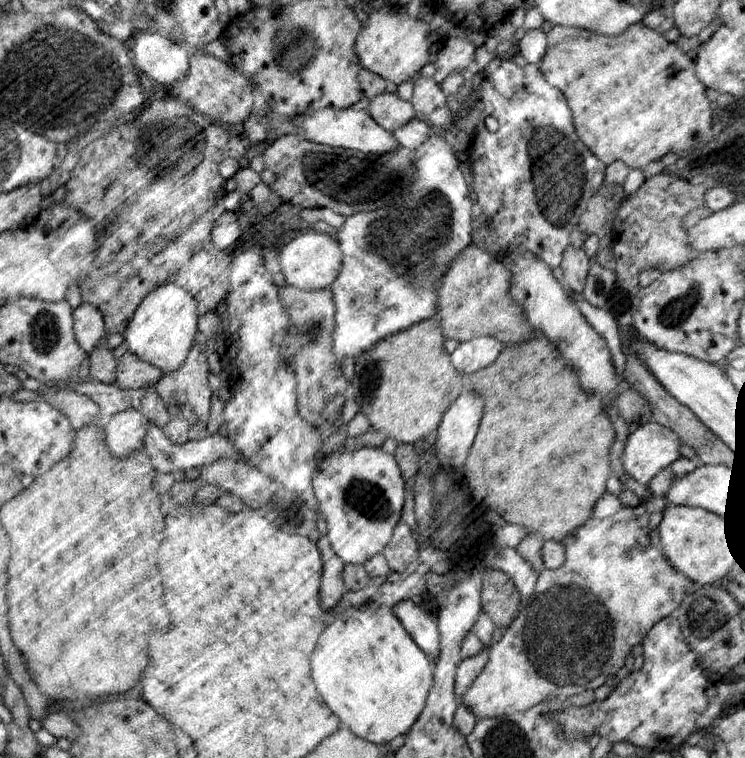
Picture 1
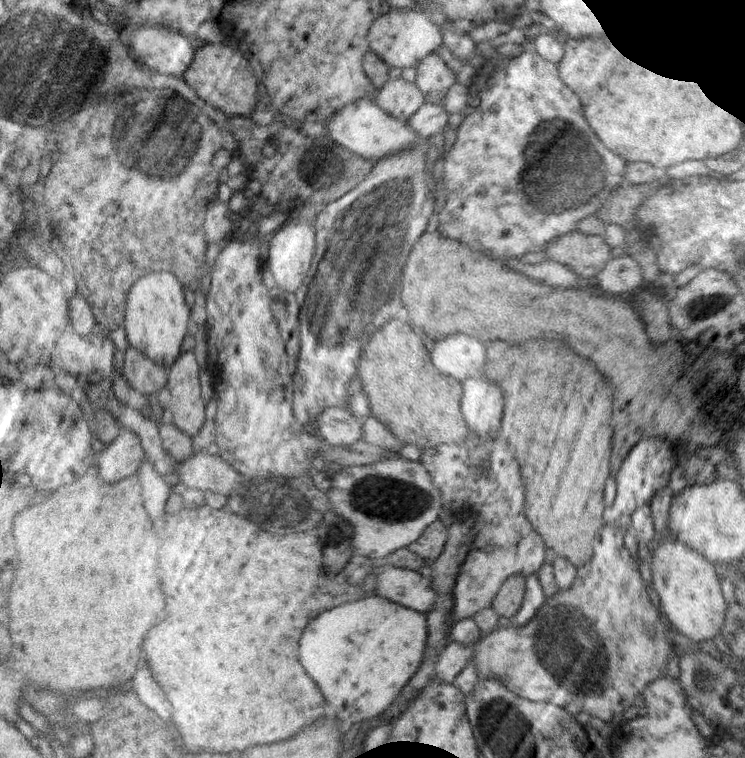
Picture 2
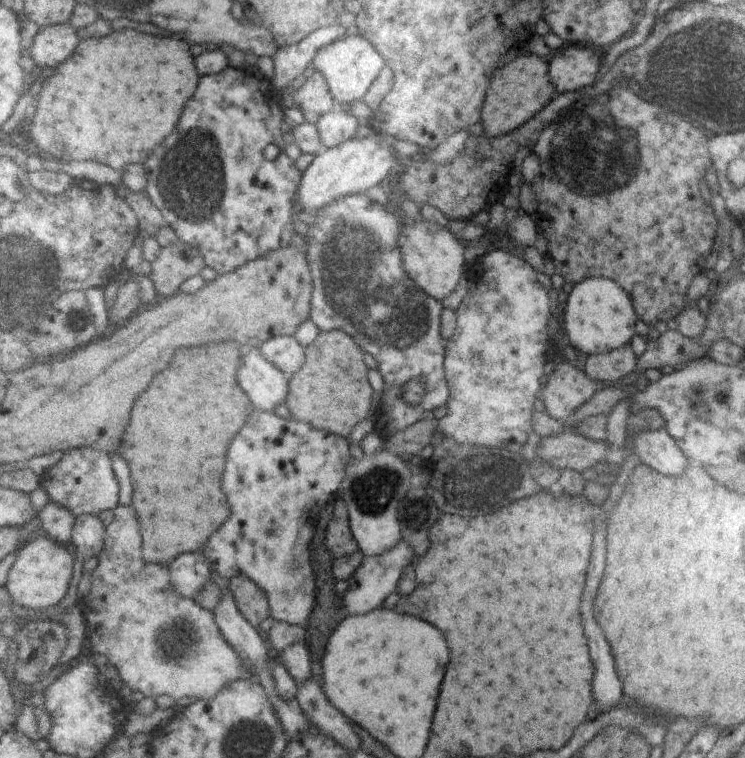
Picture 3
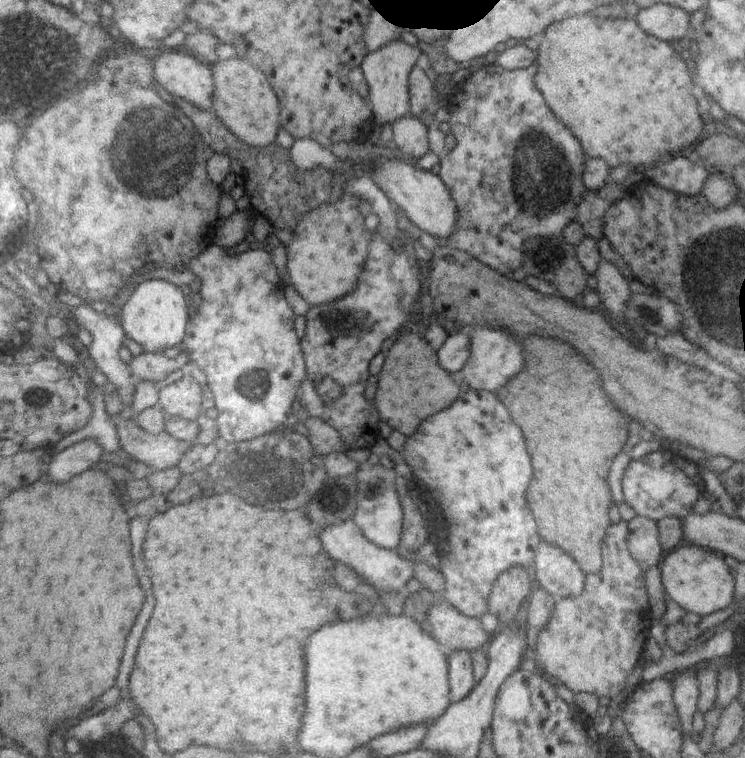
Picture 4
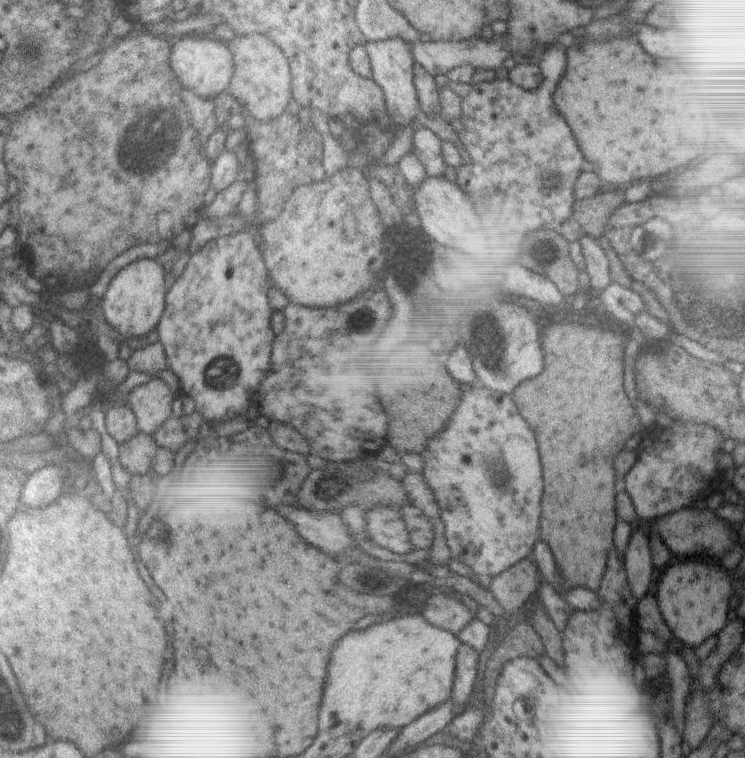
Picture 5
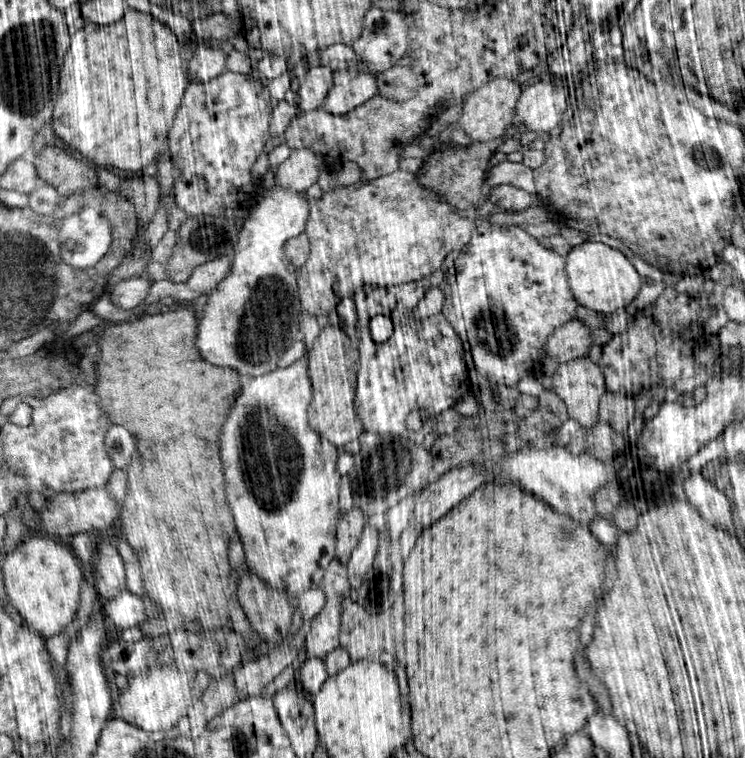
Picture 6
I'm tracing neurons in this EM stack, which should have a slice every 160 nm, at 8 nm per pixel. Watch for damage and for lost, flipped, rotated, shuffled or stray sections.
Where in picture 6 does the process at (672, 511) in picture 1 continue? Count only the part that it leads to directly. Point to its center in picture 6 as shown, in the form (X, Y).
(42, 584)

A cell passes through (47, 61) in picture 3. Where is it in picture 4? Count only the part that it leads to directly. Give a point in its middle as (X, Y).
(669, 24)

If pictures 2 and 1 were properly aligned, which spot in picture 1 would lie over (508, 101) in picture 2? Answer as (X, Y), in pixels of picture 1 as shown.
(498, 110)

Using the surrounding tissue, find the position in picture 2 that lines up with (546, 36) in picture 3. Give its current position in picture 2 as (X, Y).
(203, 27)

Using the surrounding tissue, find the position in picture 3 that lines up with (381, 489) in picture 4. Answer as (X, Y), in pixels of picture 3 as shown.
(368, 497)

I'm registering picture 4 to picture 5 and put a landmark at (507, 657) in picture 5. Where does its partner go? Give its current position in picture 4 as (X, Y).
(507, 674)

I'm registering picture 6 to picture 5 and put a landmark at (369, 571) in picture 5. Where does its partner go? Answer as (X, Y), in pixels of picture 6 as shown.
(382, 585)

